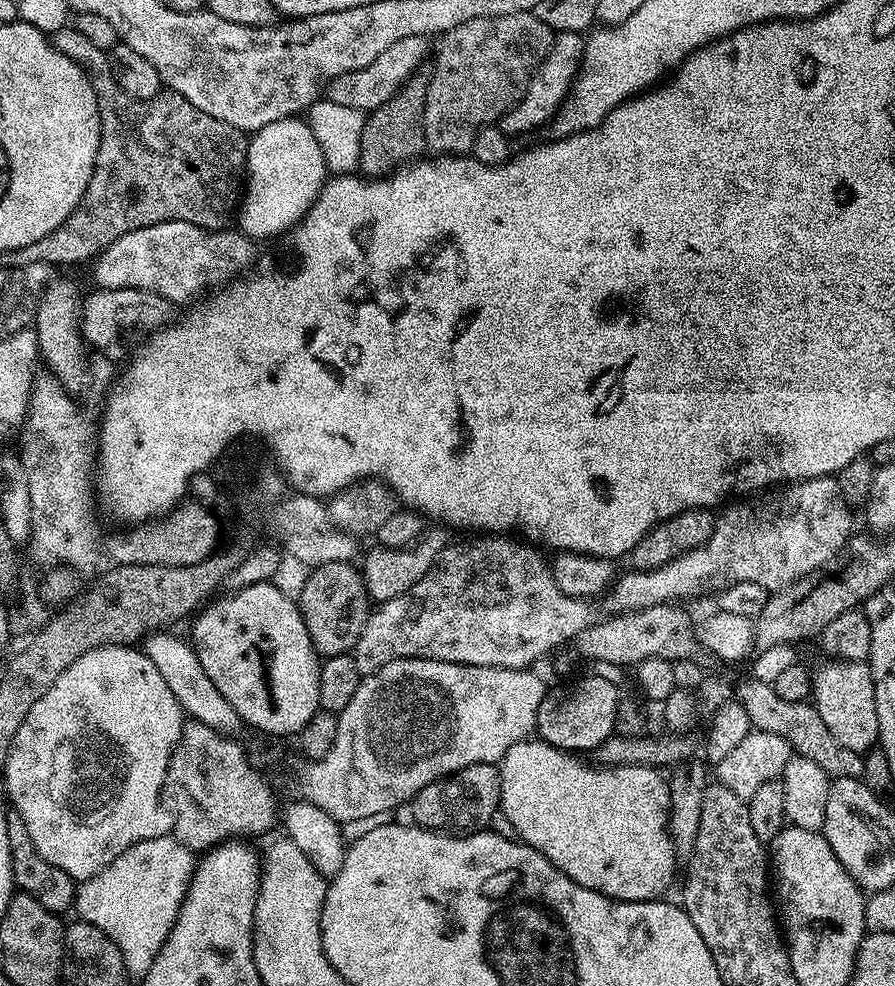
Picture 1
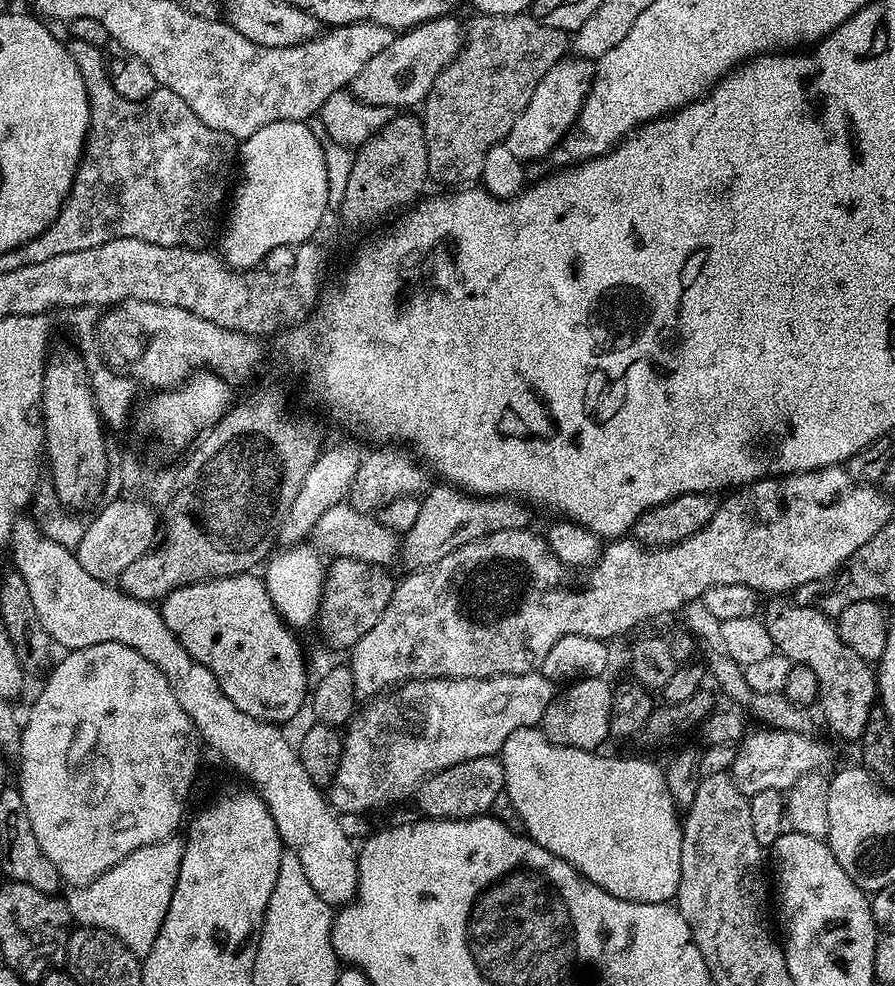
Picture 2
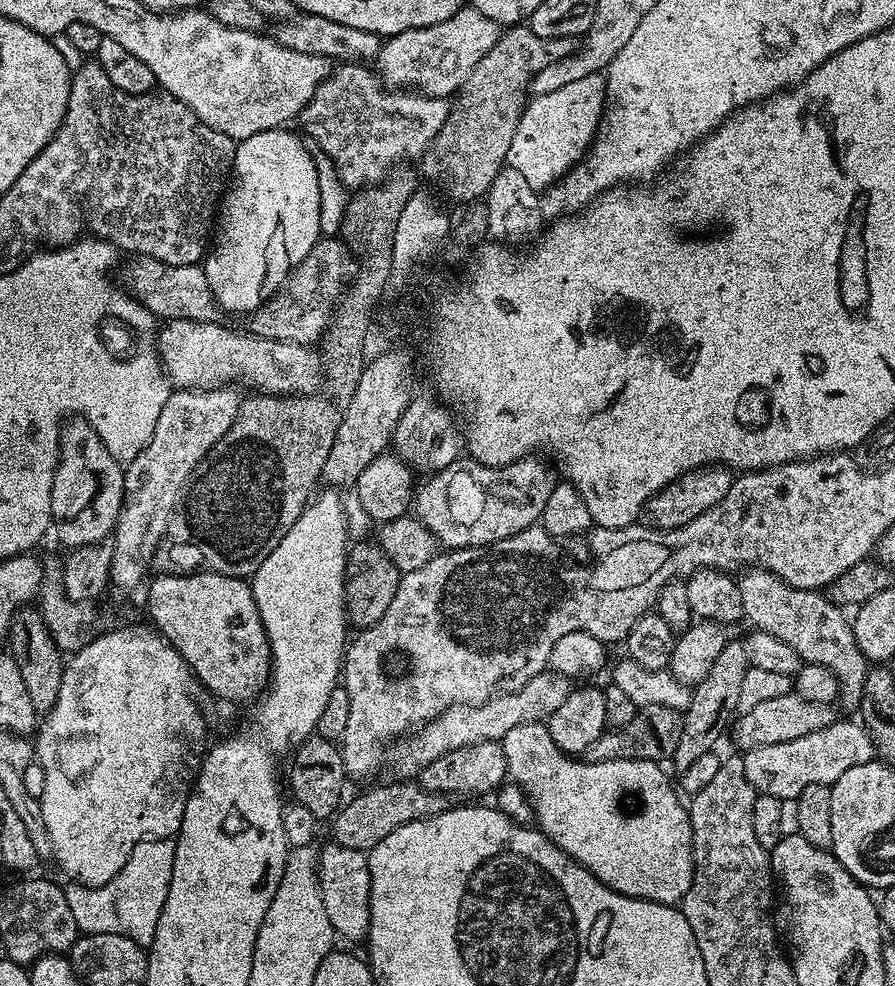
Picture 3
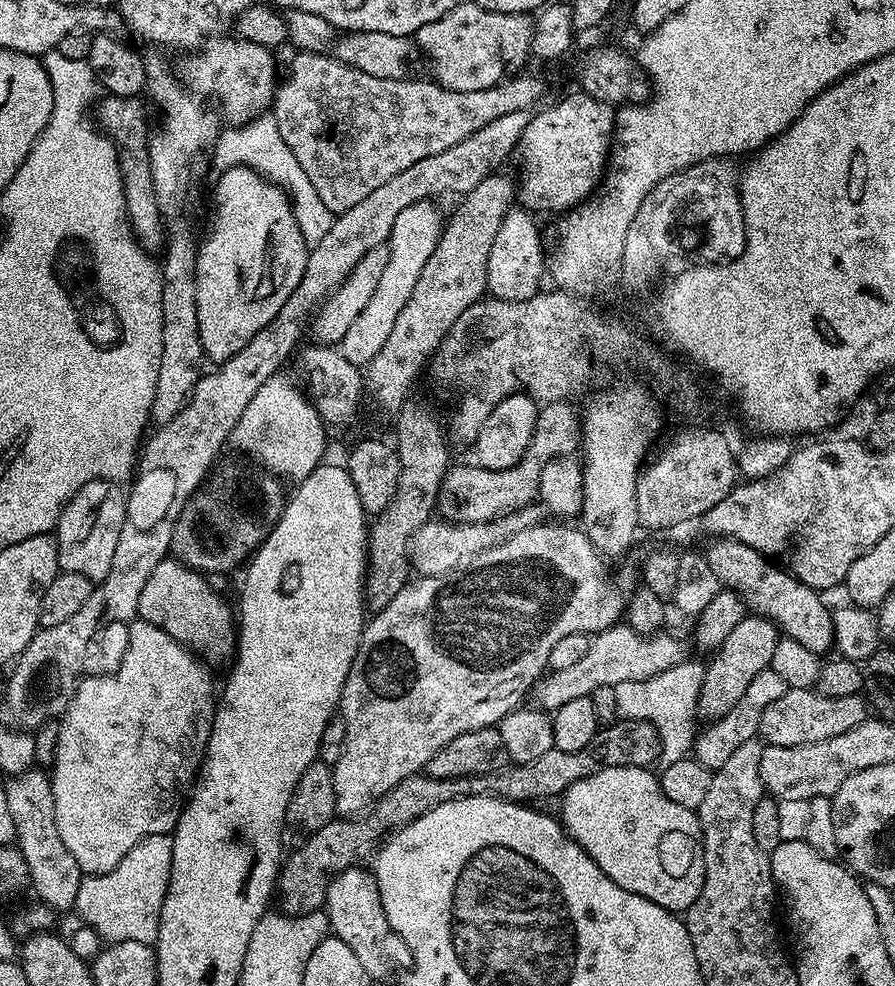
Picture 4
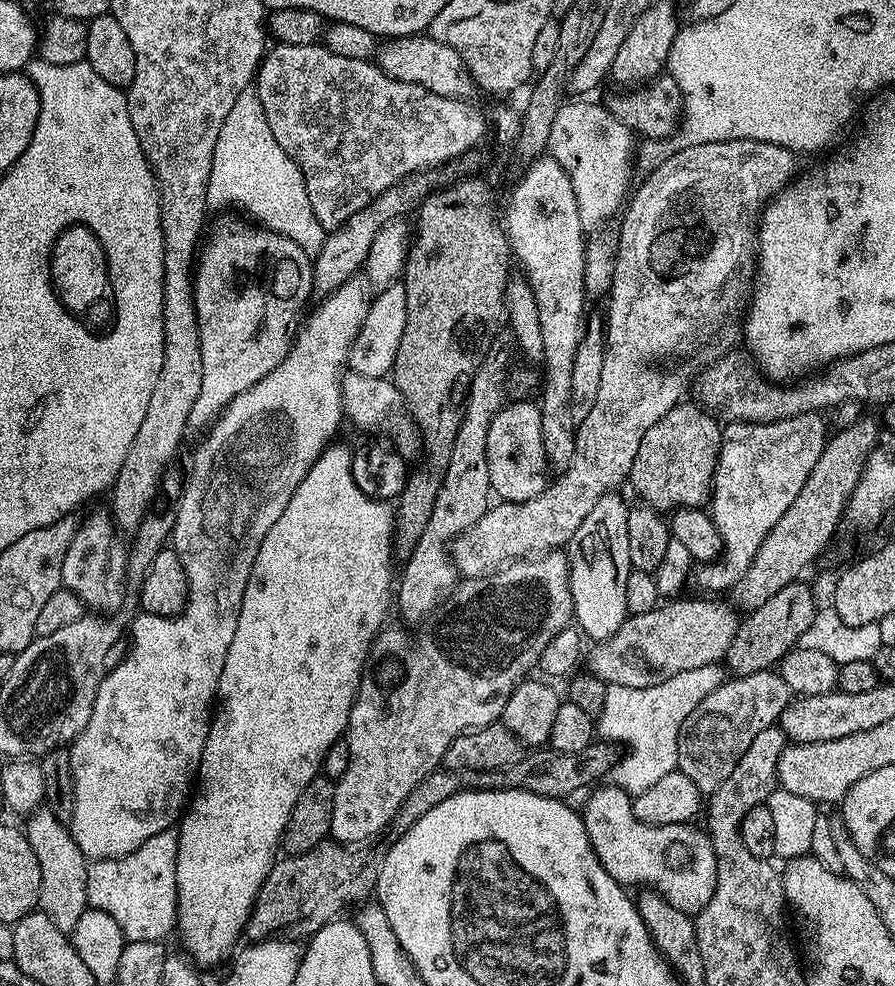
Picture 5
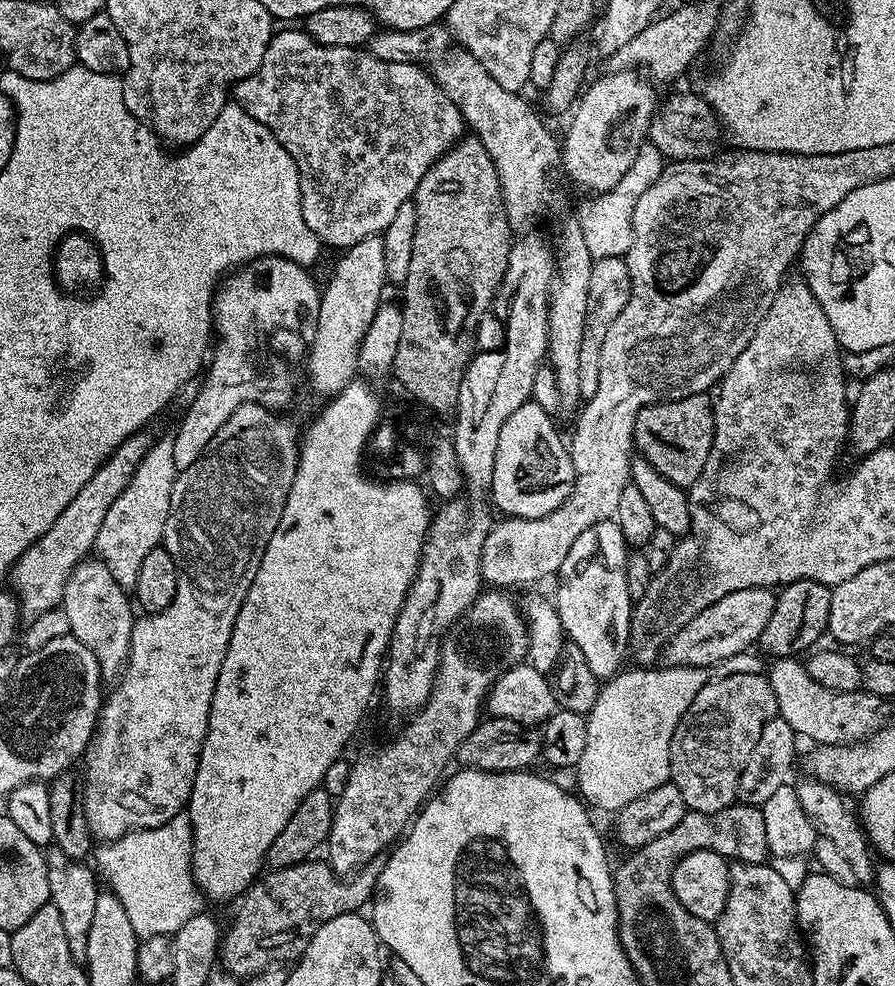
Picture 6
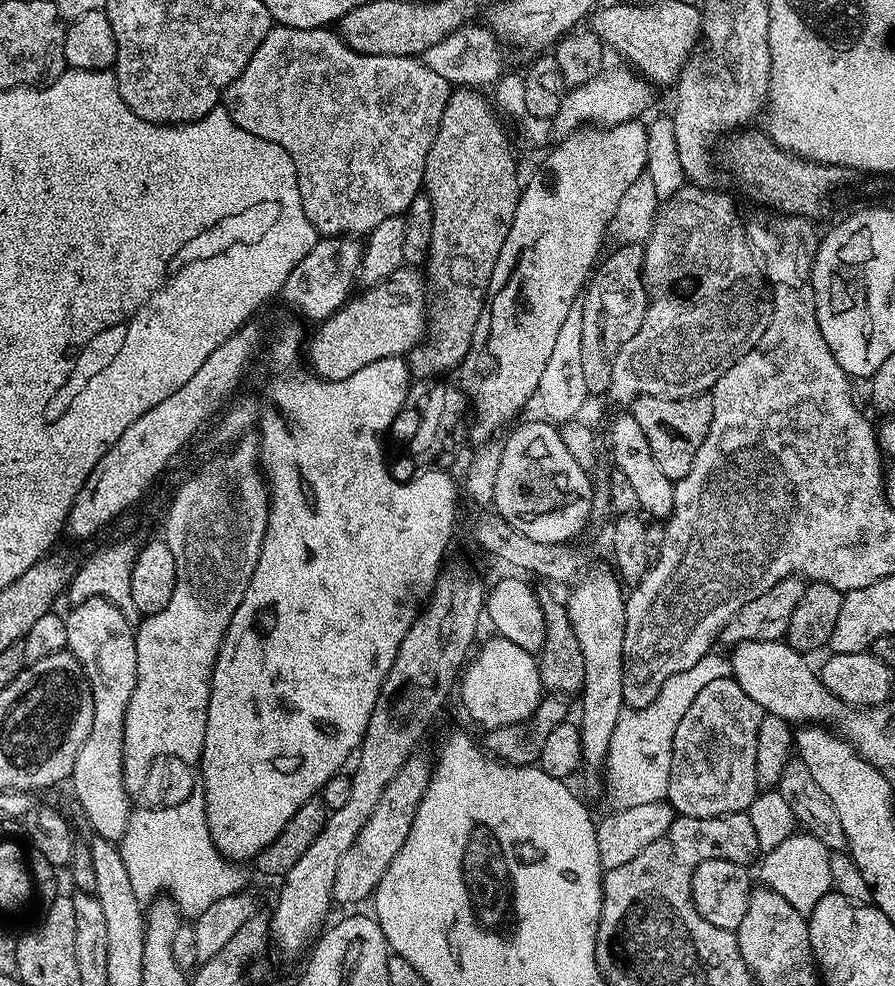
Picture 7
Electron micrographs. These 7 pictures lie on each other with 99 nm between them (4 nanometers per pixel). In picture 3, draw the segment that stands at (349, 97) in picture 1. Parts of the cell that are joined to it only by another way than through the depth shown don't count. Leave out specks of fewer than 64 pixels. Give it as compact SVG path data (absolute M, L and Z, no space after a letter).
M465 6L446 22L406 30L387 37L374 61L375 71L393 90L415 90L424 96L451 97L470 78L470 74L500 40L502 28L477 8Z

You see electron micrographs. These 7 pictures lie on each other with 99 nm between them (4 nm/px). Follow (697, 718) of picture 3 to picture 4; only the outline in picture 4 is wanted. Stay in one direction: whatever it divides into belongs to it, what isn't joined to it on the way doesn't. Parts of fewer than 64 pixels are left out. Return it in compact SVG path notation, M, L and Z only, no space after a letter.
M745 614L742 622L730 630L726 642L722 642L722 646L711 653L709 660L712 661L707 661L701 693L698 694L699 715L705 716L708 722L715 722L725 716L738 702L738 698L746 694L756 675L770 667L780 639L782 633L771 620L765 616Z

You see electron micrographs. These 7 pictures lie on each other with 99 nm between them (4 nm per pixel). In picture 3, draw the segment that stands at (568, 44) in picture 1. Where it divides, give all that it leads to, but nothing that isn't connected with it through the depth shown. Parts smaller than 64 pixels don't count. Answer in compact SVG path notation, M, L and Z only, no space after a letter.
M604 72L586 74L586 78L577 78L575 82L569 82L567 86L561 86L551 94L532 96L524 105L520 114L518 130L514 130L514 142L510 142L507 167L518 170L526 182L537 190L549 188L566 175L572 168L583 161L592 145L593 138L600 125L600 119L604 117L604 99L606 98L606 86L608 81Z

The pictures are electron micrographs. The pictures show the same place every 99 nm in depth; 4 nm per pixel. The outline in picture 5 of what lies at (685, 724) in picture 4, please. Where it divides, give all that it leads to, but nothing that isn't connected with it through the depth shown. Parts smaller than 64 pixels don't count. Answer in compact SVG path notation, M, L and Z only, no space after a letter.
M719 663L686 670L652 687L609 684L602 714L596 718L596 732L601 739L622 746L624 744L629 750L611 768L613 785L635 796L650 790L663 775L675 771L679 730L698 703L723 684L727 676L725 667Z

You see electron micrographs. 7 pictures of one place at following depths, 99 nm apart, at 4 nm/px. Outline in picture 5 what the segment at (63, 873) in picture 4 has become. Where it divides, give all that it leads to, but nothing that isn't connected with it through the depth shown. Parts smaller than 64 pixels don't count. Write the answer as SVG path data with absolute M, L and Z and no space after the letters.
M48 807L37 808L27 817L26 824L26 835L41 870L39 911L45 912L50 922L58 926L58 930L71 934L78 918L82 918L82 914L89 907L86 894L89 861L82 854L82 850L78 850L69 825L61 822Z

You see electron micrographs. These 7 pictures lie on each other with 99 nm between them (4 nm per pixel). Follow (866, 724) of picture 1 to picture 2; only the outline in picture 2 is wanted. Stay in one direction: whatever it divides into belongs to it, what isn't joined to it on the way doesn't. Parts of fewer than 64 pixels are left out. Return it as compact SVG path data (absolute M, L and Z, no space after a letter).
M772 598L762 608L762 619L776 651L790 658L793 664L805 664L818 674L820 698L818 708L824 711L824 720L836 736L844 740L859 741L866 730L874 705L878 700L878 676L869 661L858 658L836 629L835 619L816 608L804 604L791 604L788 598Z

